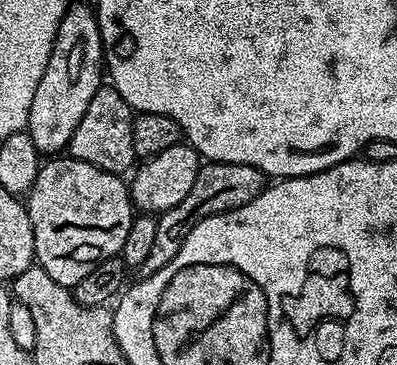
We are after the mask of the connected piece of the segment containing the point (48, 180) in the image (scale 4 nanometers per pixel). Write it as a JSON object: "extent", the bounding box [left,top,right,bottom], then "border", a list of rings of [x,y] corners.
{"extent":[27,154,135,286],"border":[[[68,154],[46,159],[40,165],[33,187],[27,193],[27,207],[35,238],[33,254],[36,263],[47,270],[51,279],[66,286],[75,285],[82,278],[87,278],[91,270],[120,253],[123,242],[127,242],[127,230],[131,230],[135,215],[126,181],[118,173],[91,166],[91,162],[77,160]]]}

